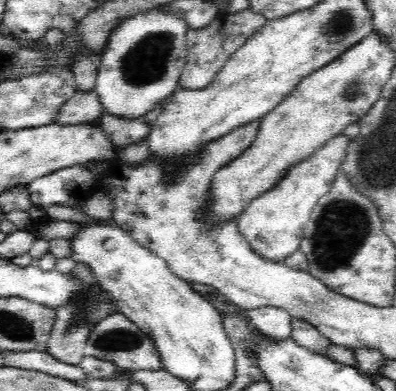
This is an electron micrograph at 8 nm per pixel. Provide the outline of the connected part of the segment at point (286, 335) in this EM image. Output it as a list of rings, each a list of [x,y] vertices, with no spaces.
[[[272,306],[257,307],[246,311],[249,325],[268,338],[287,340],[292,338],[293,318],[285,309]]]

